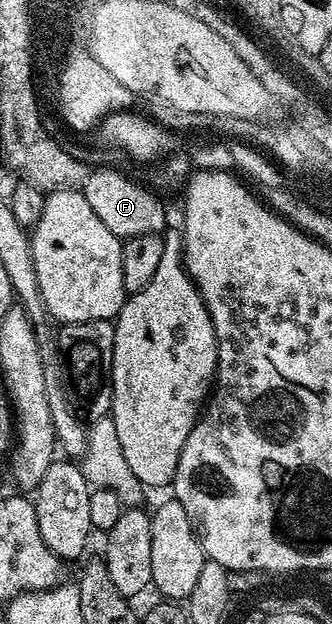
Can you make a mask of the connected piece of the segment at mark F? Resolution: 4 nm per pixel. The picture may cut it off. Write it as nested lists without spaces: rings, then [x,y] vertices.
[[[93,169],[82,183],[82,192],[86,200],[90,200],[90,208],[94,208],[98,220],[102,220],[102,224],[106,224],[106,228],[110,228],[110,232],[114,232],[114,236],[121,240],[143,234],[160,234],[165,229],[161,195],[155,189],[127,178],[120,170],[106,169]]]

